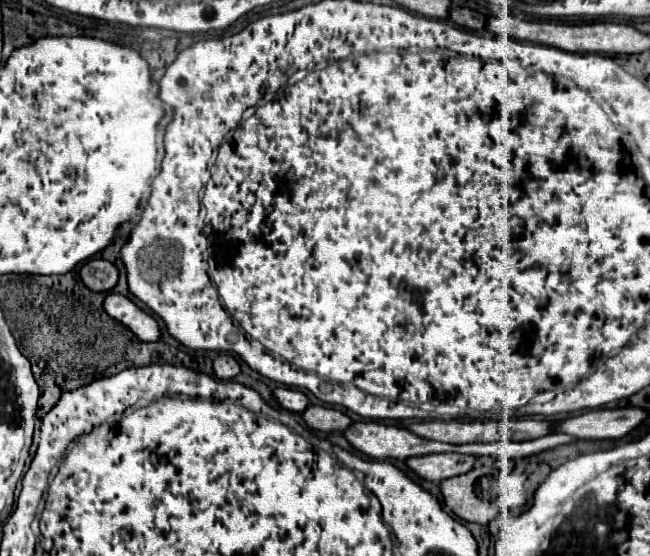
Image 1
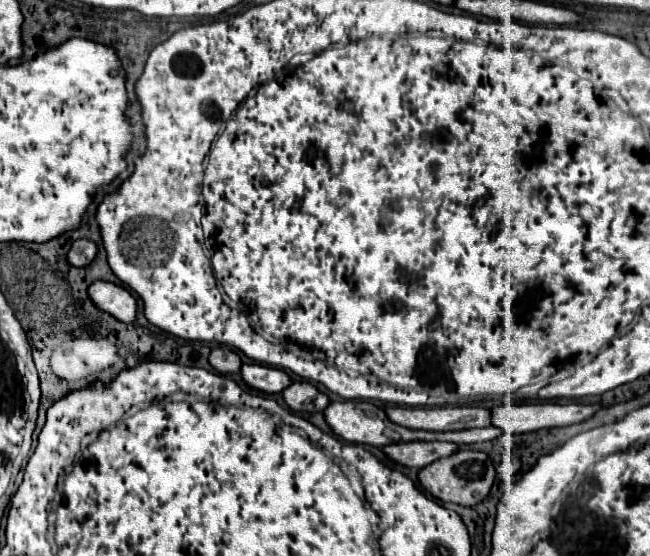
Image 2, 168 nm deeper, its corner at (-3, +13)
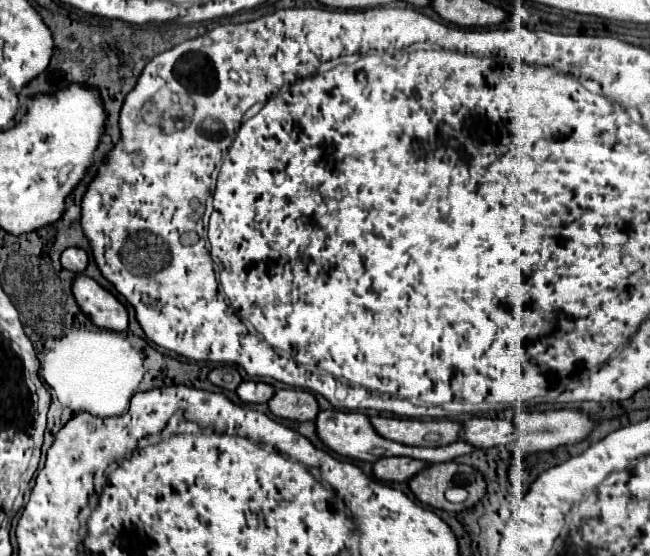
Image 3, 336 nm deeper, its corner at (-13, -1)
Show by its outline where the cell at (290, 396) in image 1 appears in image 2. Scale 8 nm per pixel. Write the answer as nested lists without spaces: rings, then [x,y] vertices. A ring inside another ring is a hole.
[[[244,364],[242,366],[242,378],[250,388],[256,388],[260,392],[282,392],[288,384],[290,378],[286,376],[286,372],[278,370],[278,368],[270,368],[270,366],[260,366],[260,364]]]

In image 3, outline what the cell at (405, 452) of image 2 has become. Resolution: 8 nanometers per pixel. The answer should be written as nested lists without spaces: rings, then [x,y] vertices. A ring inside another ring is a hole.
[[[380,458],[374,464],[372,472],[382,482],[408,482],[426,466],[428,462],[414,460],[414,458]]]

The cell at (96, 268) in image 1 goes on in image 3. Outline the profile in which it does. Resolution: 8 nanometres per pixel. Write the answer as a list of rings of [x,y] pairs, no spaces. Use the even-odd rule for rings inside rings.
[[[68,248],[60,256],[60,262],[66,270],[70,270],[74,274],[82,274],[88,266],[88,252],[82,250],[82,248]]]

